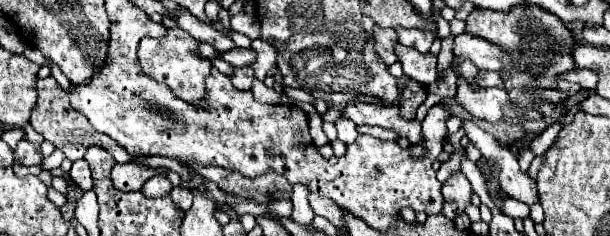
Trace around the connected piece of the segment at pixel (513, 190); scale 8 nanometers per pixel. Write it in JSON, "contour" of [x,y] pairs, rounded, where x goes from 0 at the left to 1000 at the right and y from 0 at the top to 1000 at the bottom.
{"contour":[[[757,504],[757,547],[764,555],[764,581],[770,606],[790,648],[793,691],[810,708],[813,758],[839,843],[849,843],[862,869],[872,869],[882,852],[879,767],[866,750],[866,733],[856,733],[849,708],[846,657],[830,631],[820,597],[813,597],[803,564],[787,547],[777,504]]]}

